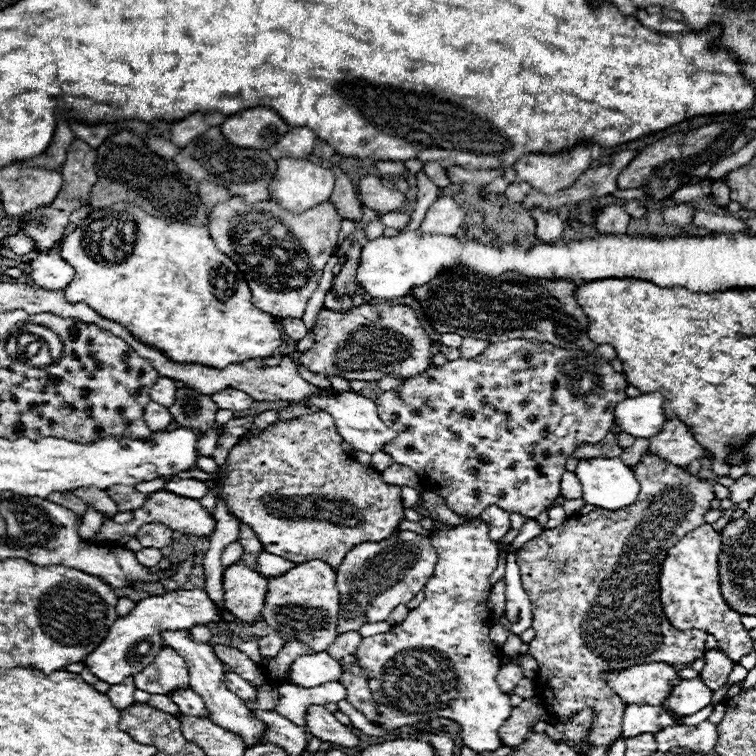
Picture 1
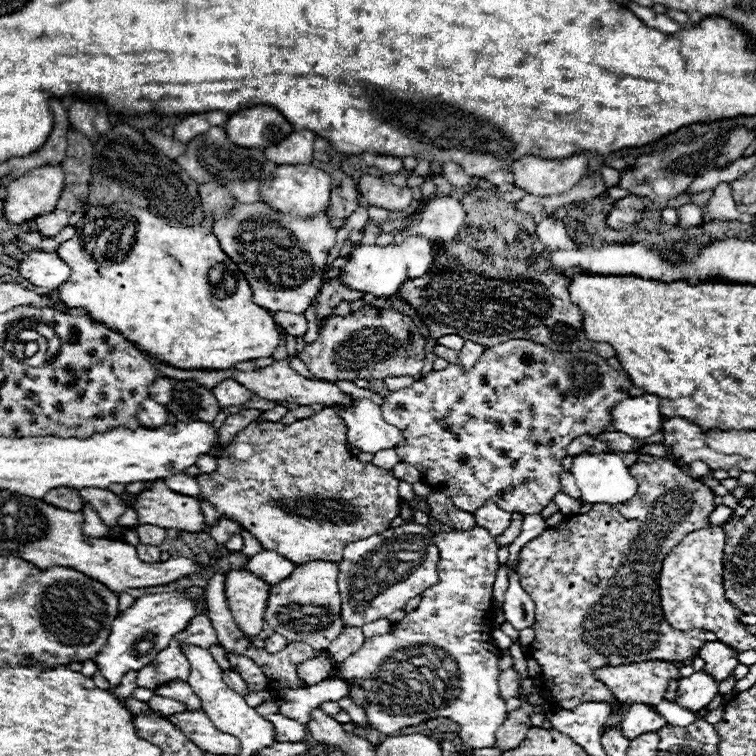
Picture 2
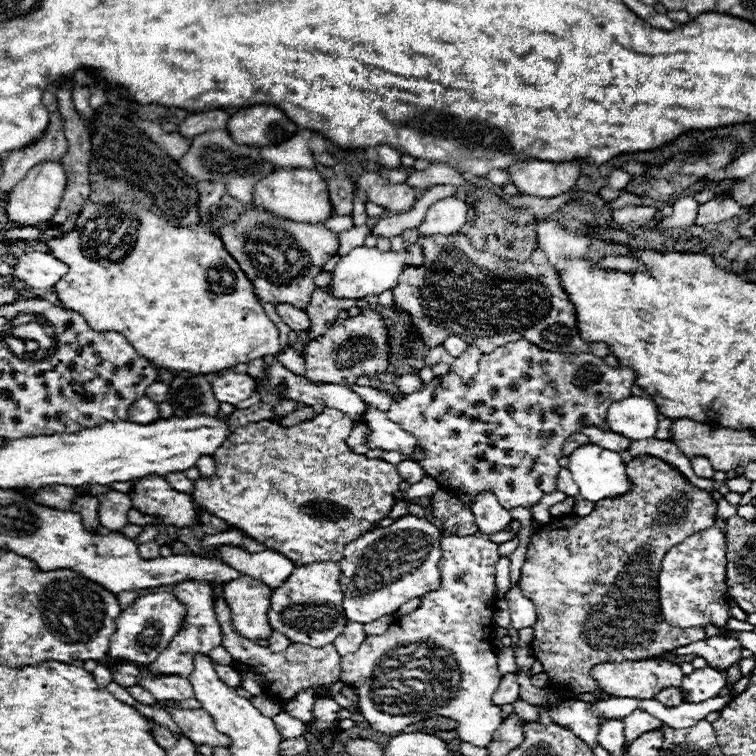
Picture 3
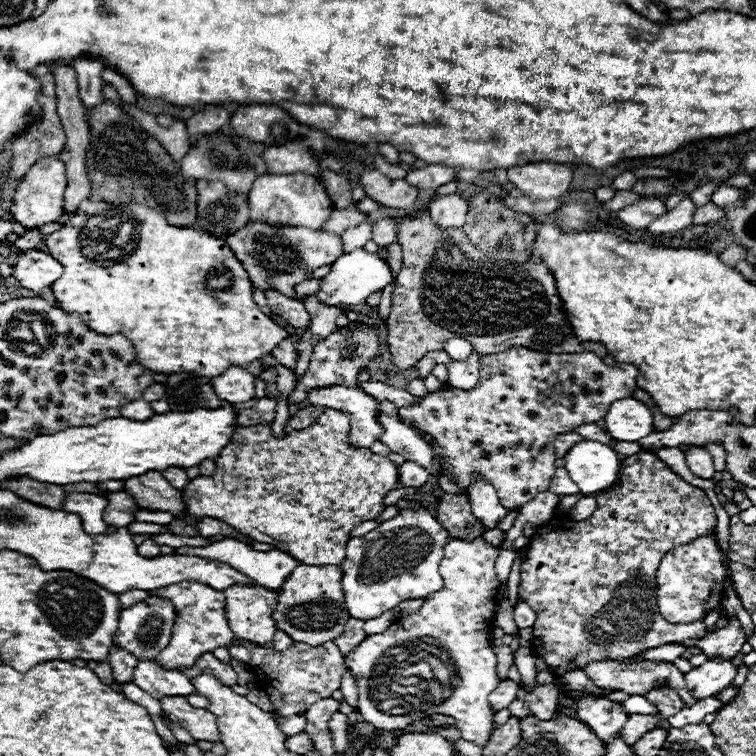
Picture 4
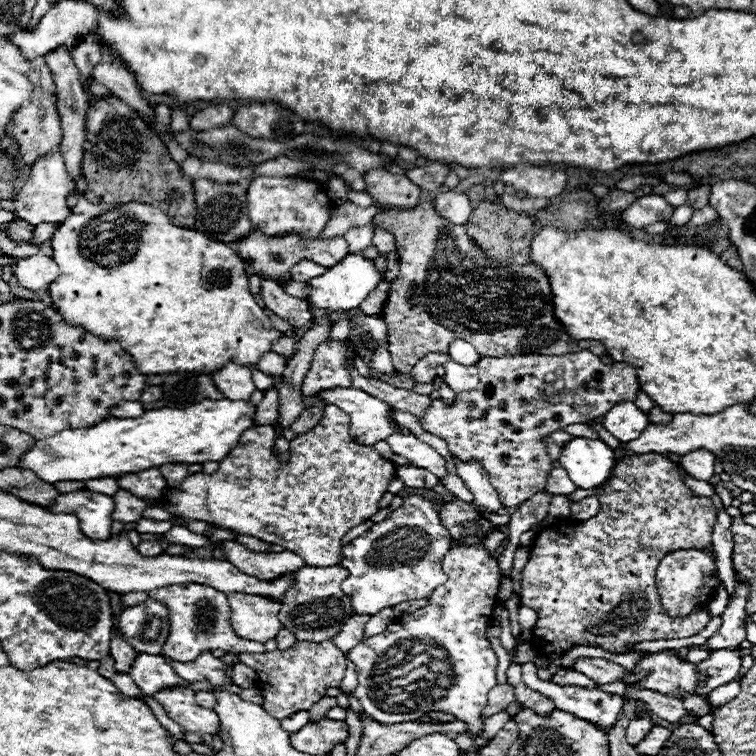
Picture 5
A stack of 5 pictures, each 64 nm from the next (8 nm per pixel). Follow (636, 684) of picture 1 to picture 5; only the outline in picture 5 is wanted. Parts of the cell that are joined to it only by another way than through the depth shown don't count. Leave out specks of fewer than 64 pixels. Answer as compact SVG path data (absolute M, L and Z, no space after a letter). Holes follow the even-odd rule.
M578 658L572 670L586 674L596 684L612 684L612 682L624 682L626 686L632 686L640 680L644 680L644 672L636 670L624 670L620 664L614 664L604 658ZM688 694L688 696L684 698L684 708L686 708L686 710L694 710L694 712L706 710L706 708L708 708L708 700L704 700L704 698L700 698L700 696Z

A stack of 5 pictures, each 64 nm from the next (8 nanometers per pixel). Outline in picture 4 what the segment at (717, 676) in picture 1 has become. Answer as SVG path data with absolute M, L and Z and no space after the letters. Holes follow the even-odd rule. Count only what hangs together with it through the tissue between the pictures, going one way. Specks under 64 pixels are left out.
M730 618L730 626L720 628L712 634L706 634L702 640L698 640L694 644L694 648L698 648L704 656L712 658L720 658L720 660L734 660L742 648L742 644L746 642L744 632L738 624L736 618ZM682 644L660 646L660 648L656 648L656 650L646 650L642 656L630 658L630 660L626 660L626 662L640 662L640 660L664 660L664 662L674 662L674 660L680 658L686 650L688 650L688 646L682 646Z

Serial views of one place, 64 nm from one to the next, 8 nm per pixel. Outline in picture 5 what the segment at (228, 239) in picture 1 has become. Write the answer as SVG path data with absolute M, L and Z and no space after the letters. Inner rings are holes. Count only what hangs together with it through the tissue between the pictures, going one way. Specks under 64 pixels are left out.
M260 230L248 232L248 236L236 240L232 246L236 248L236 252L240 254L240 258L250 266L250 270L256 276L260 276L260 278L272 278L278 284L288 282L290 280L290 268L296 266L304 258L310 258L312 262L330 268L336 262L340 262L340 258L344 258L348 254L348 244L346 244L346 240L342 236L330 238L330 240L320 240L320 238L302 238L300 234L266 236Z

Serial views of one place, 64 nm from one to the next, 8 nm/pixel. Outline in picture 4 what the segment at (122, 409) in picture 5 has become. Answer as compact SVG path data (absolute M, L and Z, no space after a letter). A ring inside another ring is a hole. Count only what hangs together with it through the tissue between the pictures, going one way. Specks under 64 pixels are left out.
M136 400L136 402L130 402L128 406L124 406L124 410L122 410L122 416L124 418L128 418L128 420L148 420L148 418L152 418L154 416L154 410L152 410L152 406L150 406L150 402L146 402L146 400Z

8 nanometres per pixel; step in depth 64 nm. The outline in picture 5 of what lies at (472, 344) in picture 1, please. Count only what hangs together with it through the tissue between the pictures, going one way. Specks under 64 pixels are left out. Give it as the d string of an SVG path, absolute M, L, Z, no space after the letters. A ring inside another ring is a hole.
M454 360L444 364L446 368L446 382L454 392L468 392L478 386L478 368L476 366L462 366Z

